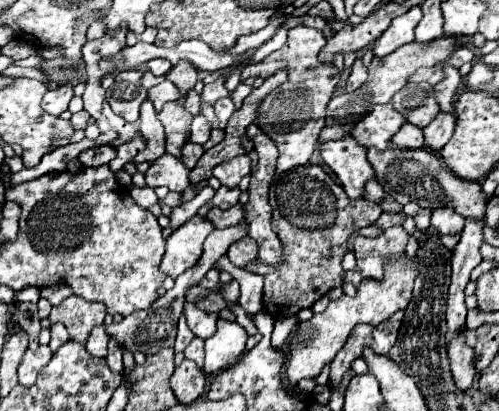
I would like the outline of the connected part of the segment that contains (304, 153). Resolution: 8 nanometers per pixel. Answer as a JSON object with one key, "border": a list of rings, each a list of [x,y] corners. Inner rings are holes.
{"border":[[[295,26],[289,30],[289,38],[283,48],[267,56],[261,64],[247,66],[241,72],[240,81],[244,82],[249,76],[271,76],[279,68],[289,70],[289,80],[275,88],[259,106],[257,110],[257,126],[277,144],[279,148],[279,160],[277,160],[277,174],[283,174],[287,170],[293,170],[295,166],[309,164],[315,146],[317,136],[321,128],[325,126],[325,106],[331,100],[335,86],[339,82],[339,72],[333,68],[333,64],[321,64],[317,60],[319,50],[325,46],[325,36],[321,30],[307,28],[307,26]]]}

